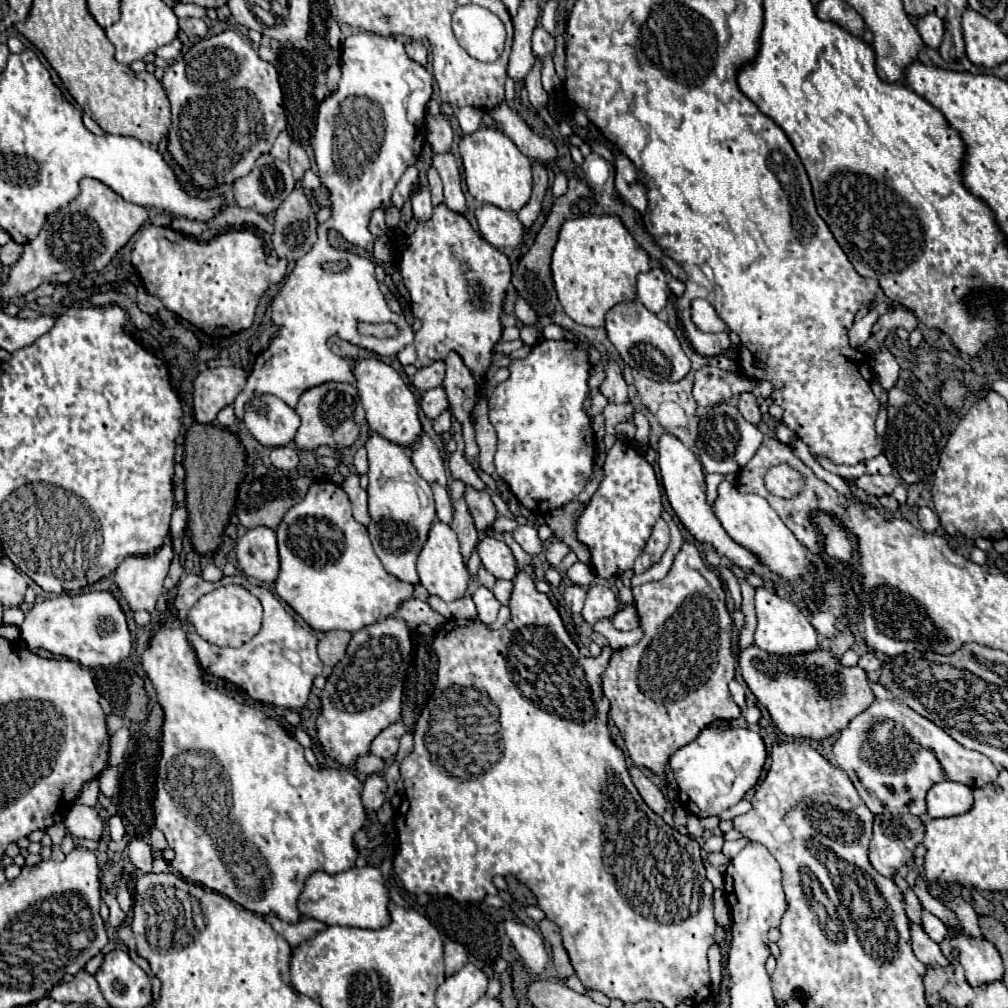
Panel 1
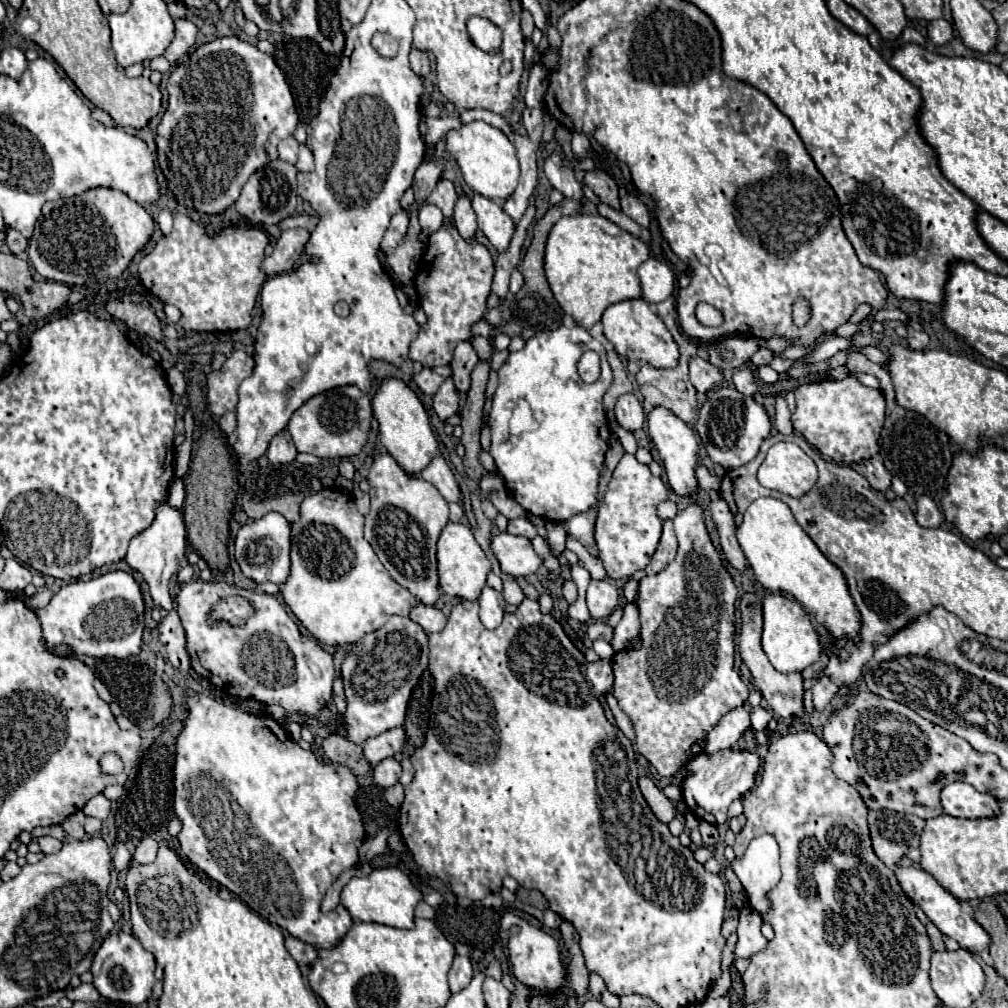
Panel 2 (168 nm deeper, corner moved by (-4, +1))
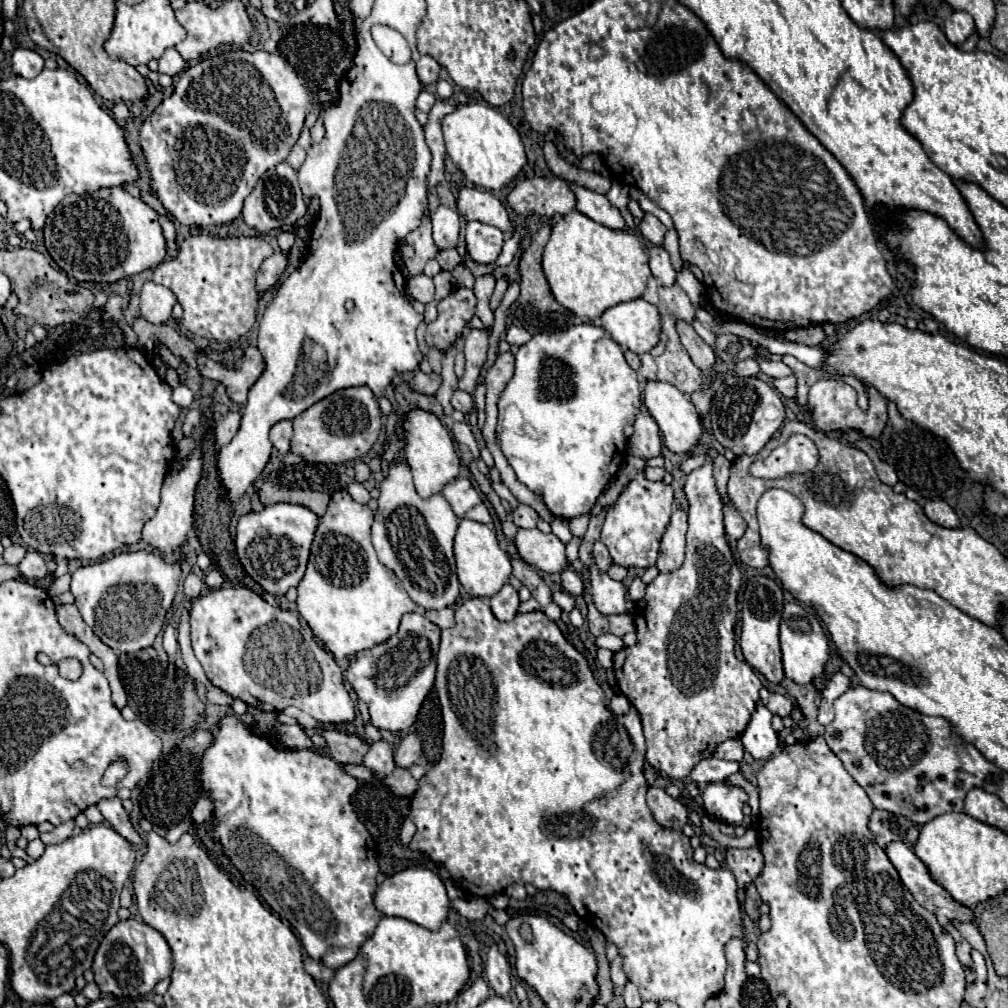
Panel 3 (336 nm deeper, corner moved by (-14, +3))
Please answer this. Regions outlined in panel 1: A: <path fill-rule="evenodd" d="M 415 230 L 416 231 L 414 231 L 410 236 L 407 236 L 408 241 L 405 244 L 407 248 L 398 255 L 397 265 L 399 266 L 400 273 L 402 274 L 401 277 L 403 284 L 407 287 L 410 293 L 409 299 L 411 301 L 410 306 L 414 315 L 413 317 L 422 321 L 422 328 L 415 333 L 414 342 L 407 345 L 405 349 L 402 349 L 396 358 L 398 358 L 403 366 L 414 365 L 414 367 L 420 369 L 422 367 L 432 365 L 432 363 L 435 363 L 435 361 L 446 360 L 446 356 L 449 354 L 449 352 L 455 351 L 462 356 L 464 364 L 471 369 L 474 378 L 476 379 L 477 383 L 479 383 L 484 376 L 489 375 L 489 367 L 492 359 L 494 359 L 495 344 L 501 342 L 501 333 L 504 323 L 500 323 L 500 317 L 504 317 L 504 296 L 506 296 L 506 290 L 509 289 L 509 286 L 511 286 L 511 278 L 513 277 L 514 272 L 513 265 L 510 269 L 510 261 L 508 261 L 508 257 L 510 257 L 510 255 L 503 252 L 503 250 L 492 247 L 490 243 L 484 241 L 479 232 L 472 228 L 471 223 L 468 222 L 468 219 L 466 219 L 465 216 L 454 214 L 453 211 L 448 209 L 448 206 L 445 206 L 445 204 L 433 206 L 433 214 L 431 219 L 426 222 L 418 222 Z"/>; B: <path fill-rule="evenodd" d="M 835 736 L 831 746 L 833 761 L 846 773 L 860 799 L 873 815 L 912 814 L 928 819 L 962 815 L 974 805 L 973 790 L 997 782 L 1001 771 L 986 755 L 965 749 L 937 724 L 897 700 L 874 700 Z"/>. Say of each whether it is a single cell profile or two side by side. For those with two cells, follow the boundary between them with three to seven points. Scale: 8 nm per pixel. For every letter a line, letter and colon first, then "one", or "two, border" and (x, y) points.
A: one
B: two, border (972, 790), (966, 784), (953, 780), (936, 782), (927, 791), (925, 797), (927, 816)

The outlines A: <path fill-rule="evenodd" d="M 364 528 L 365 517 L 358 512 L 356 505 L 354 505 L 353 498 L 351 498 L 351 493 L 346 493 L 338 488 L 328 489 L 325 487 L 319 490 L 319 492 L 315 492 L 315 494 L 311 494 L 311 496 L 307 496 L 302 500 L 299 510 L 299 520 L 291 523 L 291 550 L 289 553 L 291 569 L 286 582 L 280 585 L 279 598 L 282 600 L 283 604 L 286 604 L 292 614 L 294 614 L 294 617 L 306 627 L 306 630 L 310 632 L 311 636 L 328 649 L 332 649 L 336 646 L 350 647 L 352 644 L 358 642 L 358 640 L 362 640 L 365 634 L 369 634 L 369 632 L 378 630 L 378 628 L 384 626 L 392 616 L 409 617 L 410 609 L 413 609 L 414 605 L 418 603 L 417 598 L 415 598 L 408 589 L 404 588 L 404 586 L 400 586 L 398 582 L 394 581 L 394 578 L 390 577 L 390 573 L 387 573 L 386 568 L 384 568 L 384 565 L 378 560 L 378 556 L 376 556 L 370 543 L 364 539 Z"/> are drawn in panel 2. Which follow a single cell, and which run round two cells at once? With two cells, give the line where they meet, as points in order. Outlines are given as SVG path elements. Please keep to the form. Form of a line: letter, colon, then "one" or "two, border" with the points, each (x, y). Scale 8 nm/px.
A: one

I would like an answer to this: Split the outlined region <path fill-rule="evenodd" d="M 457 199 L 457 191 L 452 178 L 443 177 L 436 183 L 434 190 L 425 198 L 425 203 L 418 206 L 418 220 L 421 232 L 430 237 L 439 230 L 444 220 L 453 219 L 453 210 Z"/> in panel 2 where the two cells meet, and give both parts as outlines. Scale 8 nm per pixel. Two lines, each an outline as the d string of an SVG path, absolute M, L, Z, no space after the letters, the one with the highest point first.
M443 177L436 183L434 190L425 198L425 203L435 204L442 211L445 220L453 219L453 210L457 199L457 191L452 178Z
M424 203L423 205L418 206L418 209L418 220L419 225L421 226L421 232L430 237L433 232L439 230L443 225L445 217L440 208L435 204Z

